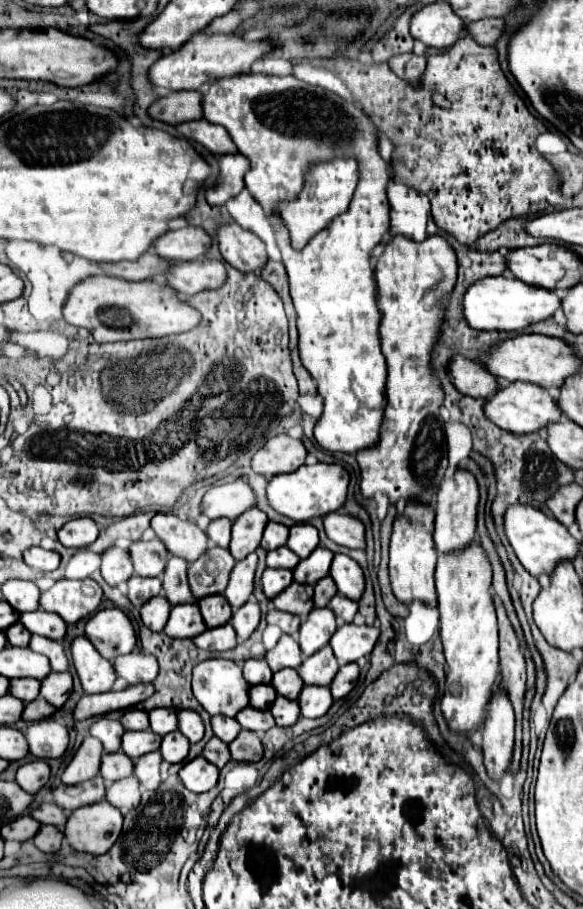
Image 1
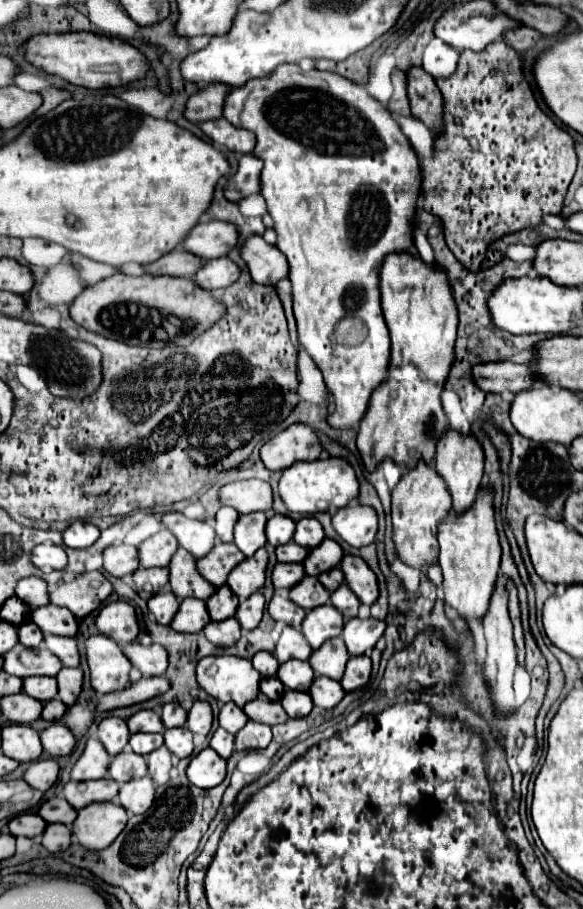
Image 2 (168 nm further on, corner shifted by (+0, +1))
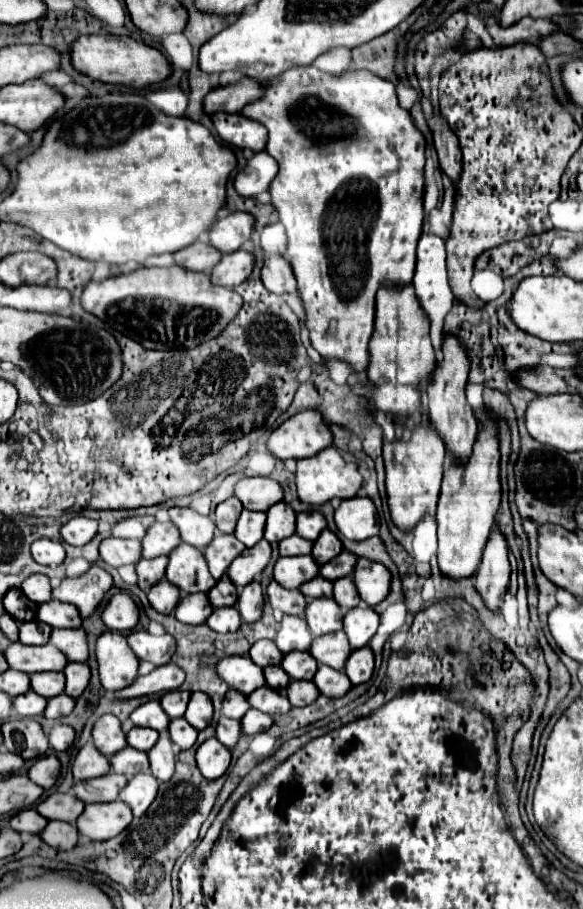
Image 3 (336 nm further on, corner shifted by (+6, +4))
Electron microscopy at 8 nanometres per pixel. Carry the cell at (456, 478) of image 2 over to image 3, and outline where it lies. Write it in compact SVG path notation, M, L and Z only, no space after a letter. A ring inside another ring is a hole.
M443 337L441 353L443 353L443 359L437 361L435 373L429 379L429 387L427 387L429 417L437 425L437 431L443 437L451 455L457 459L465 459L471 455L471 447L475 443L477 429L479 429L477 419L475 419L475 411L473 411L473 407L469 407L469 403L465 399L465 385L467 385L467 375L469 375L469 357L467 357L465 349L461 349L461 341L457 341L457 337Z

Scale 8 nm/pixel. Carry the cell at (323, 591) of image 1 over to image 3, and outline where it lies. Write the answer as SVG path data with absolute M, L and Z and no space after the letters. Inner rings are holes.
M343 551L339 553L333 561L325 563L319 571L319 575L323 575L325 579L331 579L331 581L337 581L339 577L347 577L353 573L353 565L357 563L357 555L349 553L349 551Z

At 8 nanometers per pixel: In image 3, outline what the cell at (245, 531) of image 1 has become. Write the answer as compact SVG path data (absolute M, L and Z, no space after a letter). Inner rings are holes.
M243 509L239 521L237 521L237 529L235 529L235 537L245 543L245 547L253 547L255 543L259 543L263 539L263 527L265 527L265 513L253 513Z

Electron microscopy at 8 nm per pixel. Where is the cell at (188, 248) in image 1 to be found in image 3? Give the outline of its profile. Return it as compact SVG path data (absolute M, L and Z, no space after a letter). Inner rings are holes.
M231 213L211 227L209 243L223 253L235 253L245 241L249 241L255 221L253 213Z

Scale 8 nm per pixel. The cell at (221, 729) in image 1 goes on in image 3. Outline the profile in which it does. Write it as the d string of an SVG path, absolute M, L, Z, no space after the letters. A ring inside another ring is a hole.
M229 689L223 701L223 715L231 719L241 719L249 711L249 701L245 693L237 693L237 689Z

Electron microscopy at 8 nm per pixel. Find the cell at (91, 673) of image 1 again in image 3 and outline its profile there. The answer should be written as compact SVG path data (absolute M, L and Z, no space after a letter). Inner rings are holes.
M105 631L97 639L99 677L107 691L119 691L129 687L139 675L139 659L129 649L123 633Z

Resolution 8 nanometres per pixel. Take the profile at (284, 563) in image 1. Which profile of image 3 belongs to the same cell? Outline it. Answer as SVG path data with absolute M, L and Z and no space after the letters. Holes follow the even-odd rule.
M291 535L279 543L279 553L291 555L291 557L293 555L311 555L311 549L313 549L313 541L303 539L299 535Z

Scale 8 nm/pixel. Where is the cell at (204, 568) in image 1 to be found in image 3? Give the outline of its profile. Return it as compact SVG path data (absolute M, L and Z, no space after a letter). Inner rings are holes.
M217 533L215 539L207 545L205 559L209 565L209 571L215 579L221 579L221 575L227 571L227 567L231 565L231 561L241 555L241 551L245 549L245 545L241 541L237 541L235 535L225 535L225 533Z

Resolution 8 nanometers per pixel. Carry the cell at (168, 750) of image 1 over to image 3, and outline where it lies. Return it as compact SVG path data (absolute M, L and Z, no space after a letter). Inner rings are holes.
M183 717L181 719L171 719L169 735L171 735L171 741L179 749L191 749L197 741L197 729L193 729L193 725L189 725Z

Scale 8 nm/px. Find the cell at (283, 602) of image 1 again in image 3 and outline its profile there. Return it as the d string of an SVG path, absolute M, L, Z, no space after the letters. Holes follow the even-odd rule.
M317 575L309 583L301 585L299 589L309 599L315 599L315 597L333 597L333 581L325 581L325 577L321 577L321 575Z

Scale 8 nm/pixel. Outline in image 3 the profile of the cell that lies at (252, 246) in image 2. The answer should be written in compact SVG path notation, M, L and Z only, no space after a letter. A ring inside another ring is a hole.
M269 255L261 269L263 285L277 295L283 293L297 293L297 281L293 277L293 269L285 257Z

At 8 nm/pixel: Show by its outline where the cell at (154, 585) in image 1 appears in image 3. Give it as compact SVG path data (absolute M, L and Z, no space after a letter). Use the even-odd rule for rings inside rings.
M155 557L155 559L141 559L137 563L137 575L139 575L139 587L143 591L149 591L157 581L165 577L167 557Z

